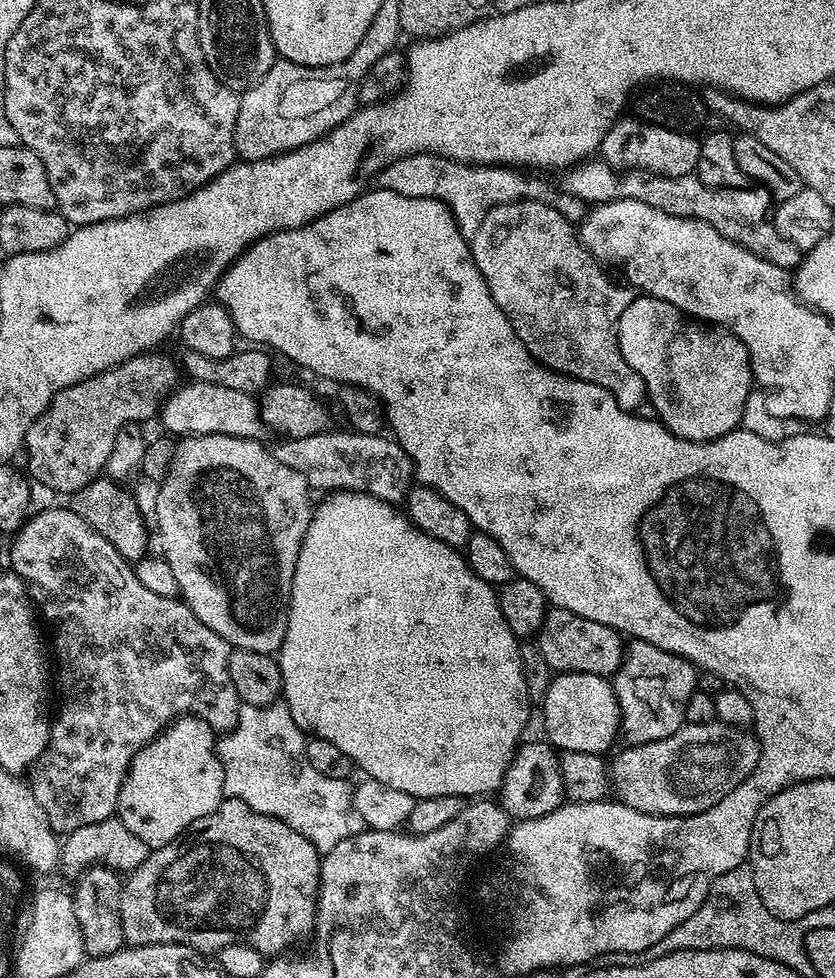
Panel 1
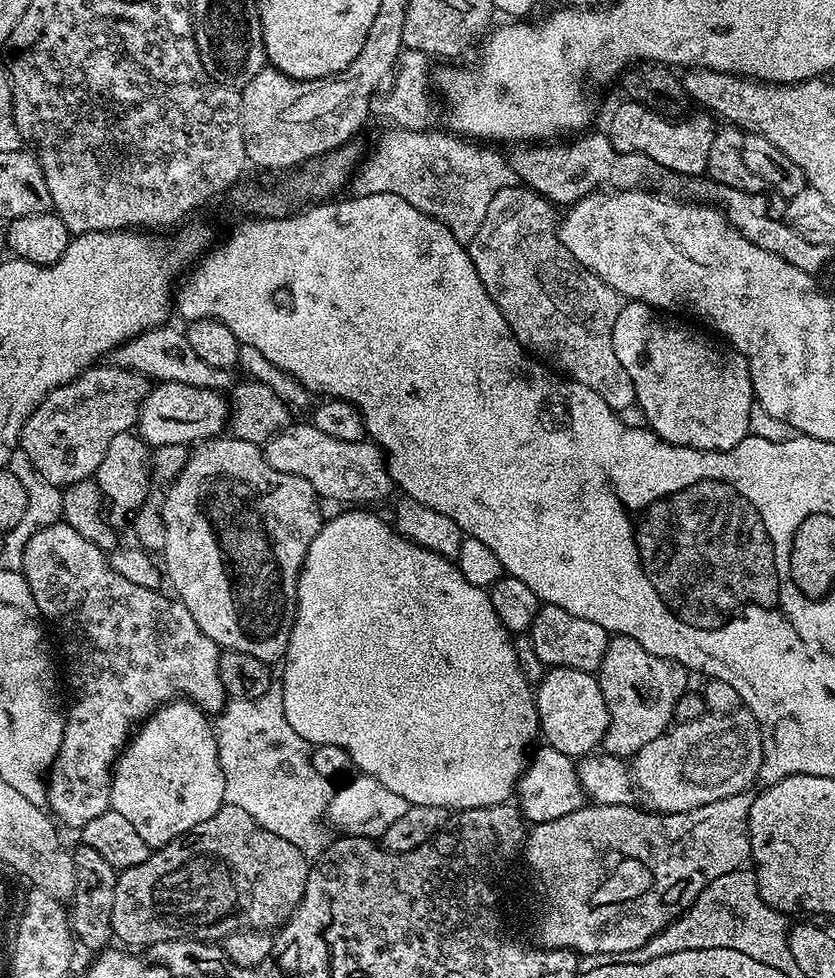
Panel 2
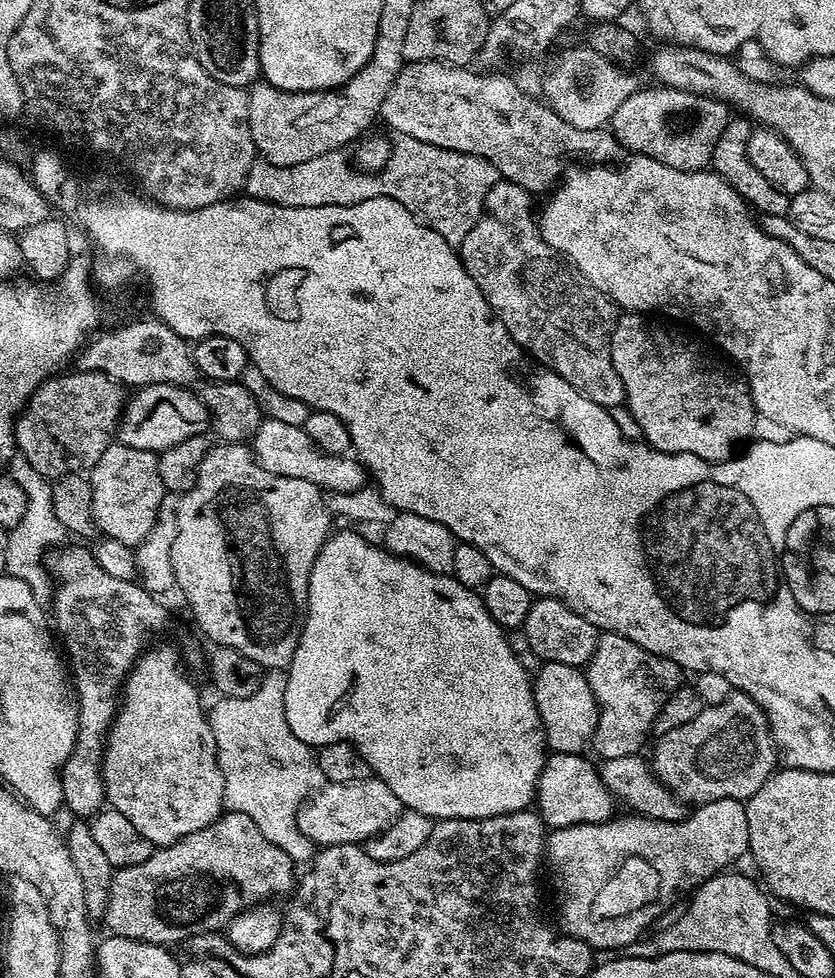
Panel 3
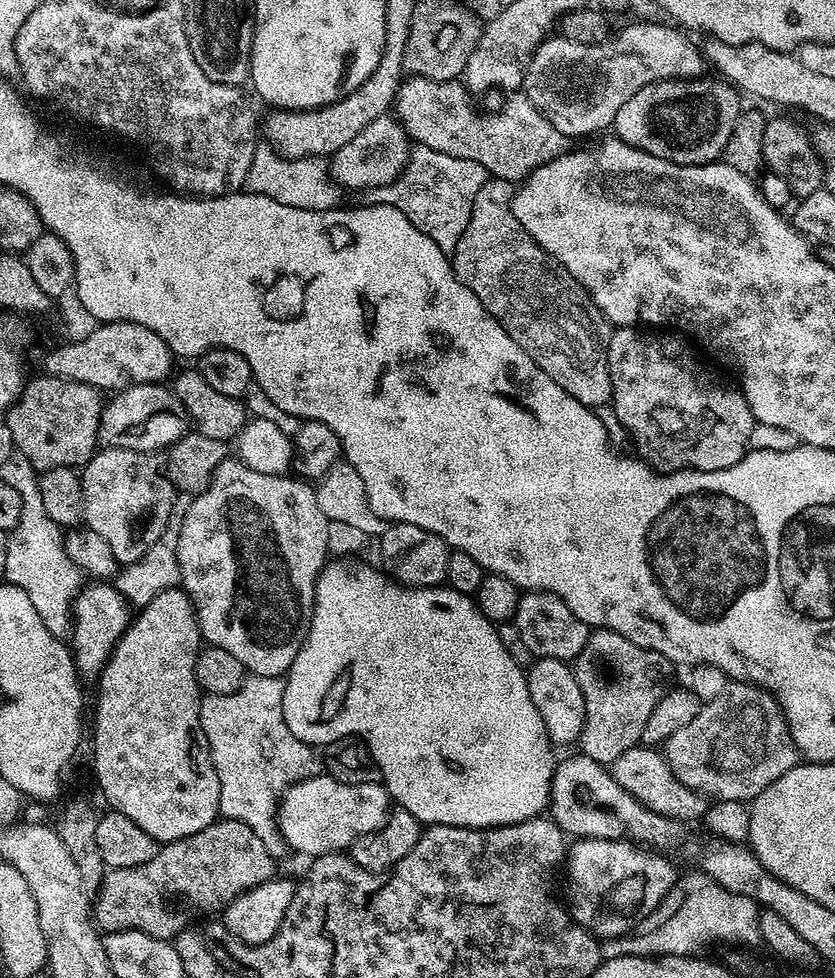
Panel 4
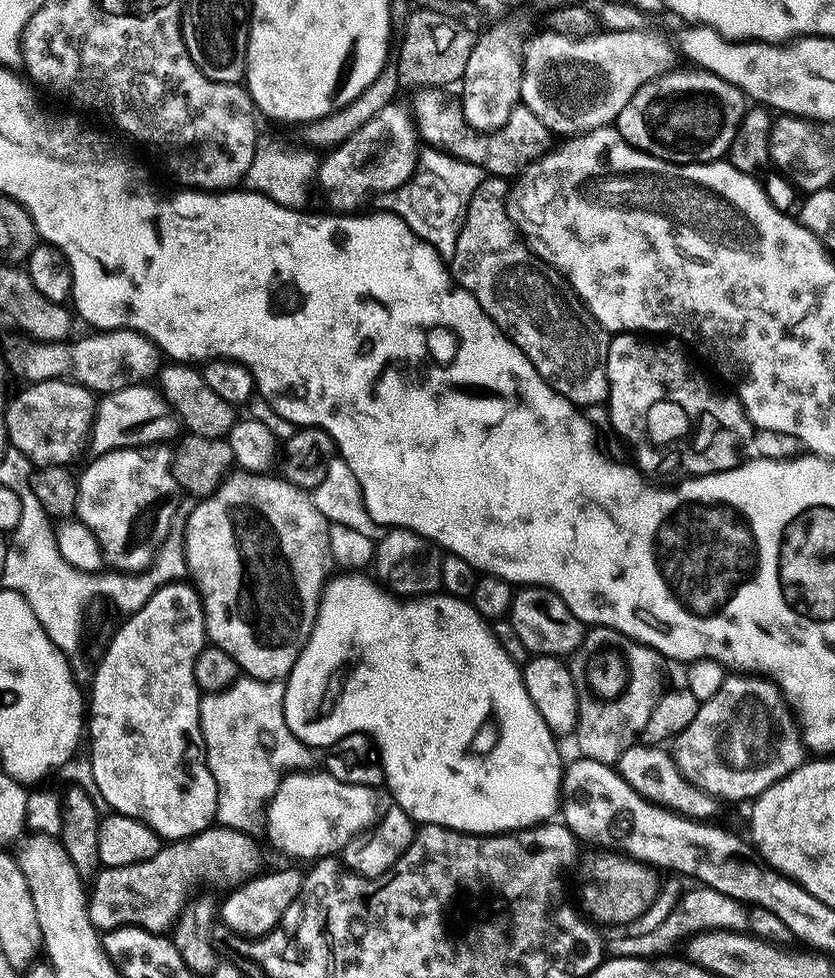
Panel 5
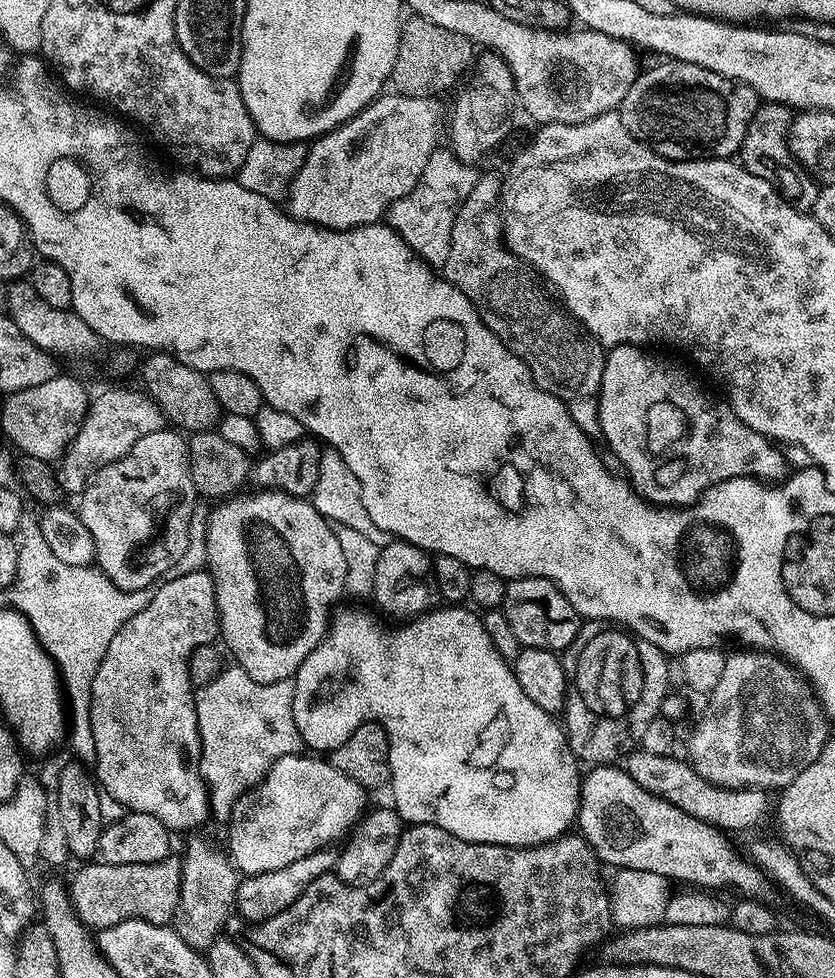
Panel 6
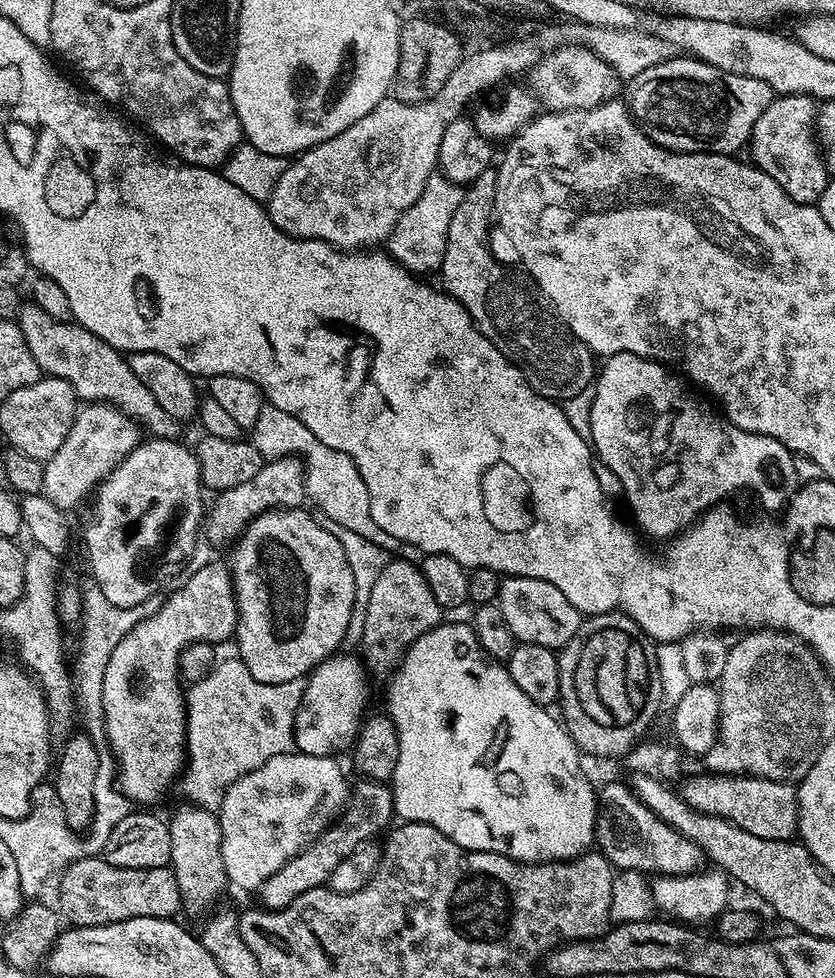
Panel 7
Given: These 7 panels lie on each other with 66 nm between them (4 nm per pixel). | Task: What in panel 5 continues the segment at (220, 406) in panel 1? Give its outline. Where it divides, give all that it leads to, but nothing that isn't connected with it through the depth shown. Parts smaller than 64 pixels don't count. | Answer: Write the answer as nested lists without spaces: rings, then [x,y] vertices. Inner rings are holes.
[[[147,383],[135,384],[126,390],[109,392],[99,397],[90,433],[90,448],[93,448],[96,456],[119,448],[155,446],[171,441],[171,436],[178,429],[176,414],[155,387],[148,387],[152,386]]]

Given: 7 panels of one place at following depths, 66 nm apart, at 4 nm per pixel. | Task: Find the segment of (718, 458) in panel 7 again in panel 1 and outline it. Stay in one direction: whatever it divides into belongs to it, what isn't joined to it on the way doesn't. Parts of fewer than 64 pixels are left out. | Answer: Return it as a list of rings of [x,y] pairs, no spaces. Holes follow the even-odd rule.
[[[636,294],[618,318],[616,337],[622,358],[626,358],[646,386],[646,400],[650,408],[652,404],[656,411],[653,412],[655,419],[666,425],[678,438],[701,444],[722,438],[741,427],[744,404],[754,391],[754,381],[748,348],[733,332],[686,316],[670,302]]]

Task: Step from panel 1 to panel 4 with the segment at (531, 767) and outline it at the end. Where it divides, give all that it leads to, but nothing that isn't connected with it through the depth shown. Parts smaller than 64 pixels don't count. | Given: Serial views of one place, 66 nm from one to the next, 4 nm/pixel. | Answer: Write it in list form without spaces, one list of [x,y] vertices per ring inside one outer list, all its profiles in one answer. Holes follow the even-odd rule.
[[[575,754],[569,760],[564,760],[556,768],[552,776],[552,812],[551,819],[557,826],[572,838],[606,838],[607,840],[631,840],[641,846],[647,846],[661,853],[671,853],[671,848],[676,848],[684,840],[681,821],[671,820],[662,814],[654,814],[642,802],[638,802],[622,788],[612,776],[605,765],[594,762],[594,758],[583,754]]]

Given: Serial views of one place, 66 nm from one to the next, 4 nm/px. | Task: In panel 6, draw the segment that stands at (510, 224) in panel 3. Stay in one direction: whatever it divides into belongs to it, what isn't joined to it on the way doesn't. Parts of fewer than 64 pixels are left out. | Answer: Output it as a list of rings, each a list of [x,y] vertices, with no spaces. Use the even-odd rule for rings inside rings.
[[[499,171],[480,172],[478,182],[474,182],[474,190],[466,194],[466,202],[462,202],[454,218],[454,226],[450,230],[450,254],[446,257],[442,275],[458,290],[462,290],[466,298],[470,298],[485,326],[528,367],[540,388],[545,388],[565,402],[583,396],[595,397],[600,391],[606,349],[567,310],[562,310],[561,305],[550,295],[540,273],[508,251],[502,235],[502,220],[498,215],[501,183]]]

